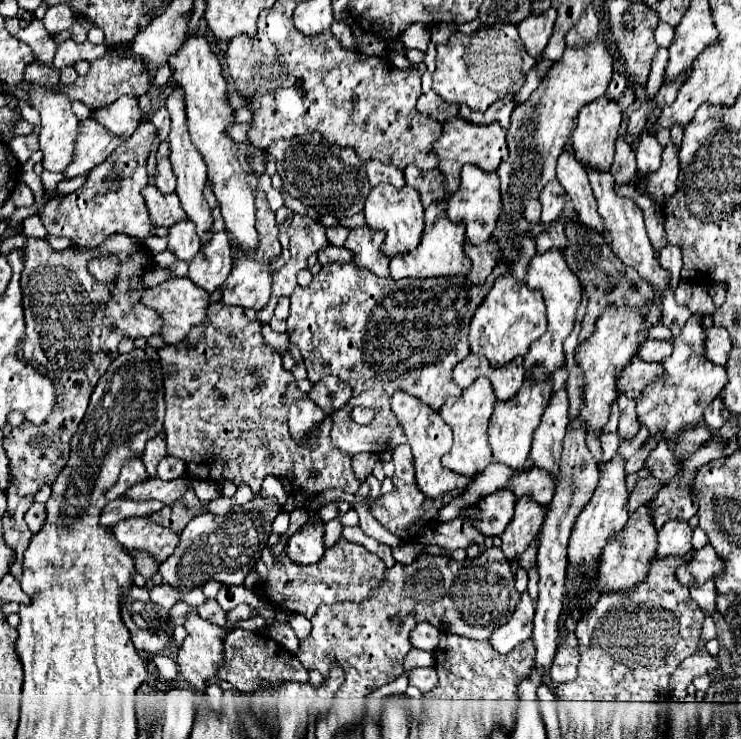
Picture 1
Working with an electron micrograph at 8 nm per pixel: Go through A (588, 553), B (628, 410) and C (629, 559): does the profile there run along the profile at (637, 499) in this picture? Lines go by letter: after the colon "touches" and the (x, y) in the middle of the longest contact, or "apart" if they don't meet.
A: touches (626, 503)
B: apart
C: touches (638, 507)

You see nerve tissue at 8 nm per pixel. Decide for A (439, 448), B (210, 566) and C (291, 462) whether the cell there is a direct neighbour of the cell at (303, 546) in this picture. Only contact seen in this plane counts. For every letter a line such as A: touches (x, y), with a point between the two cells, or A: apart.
A: apart
B: apart
C: apart

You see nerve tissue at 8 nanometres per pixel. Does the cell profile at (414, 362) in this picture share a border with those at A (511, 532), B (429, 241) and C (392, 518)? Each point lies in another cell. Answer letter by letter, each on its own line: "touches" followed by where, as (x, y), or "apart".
A: apart
B: touches (425, 277)
C: touches (399, 446)

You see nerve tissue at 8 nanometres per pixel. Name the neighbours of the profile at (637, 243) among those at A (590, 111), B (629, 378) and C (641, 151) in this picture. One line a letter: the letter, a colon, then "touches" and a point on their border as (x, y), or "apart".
A: touches (596, 168)
B: apart
C: apart

